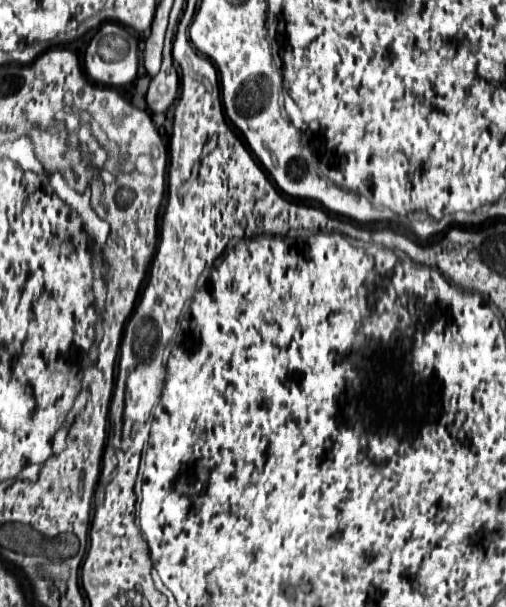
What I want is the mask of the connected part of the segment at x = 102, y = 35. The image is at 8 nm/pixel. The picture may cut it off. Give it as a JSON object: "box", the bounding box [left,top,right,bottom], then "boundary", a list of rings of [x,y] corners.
{"box":[83,22,139,86],"boundary":[[[105,22],[93,36],[84,54],[83,67],[86,75],[103,86],[125,86],[135,80],[139,68],[139,48],[137,40],[117,22]]]}

